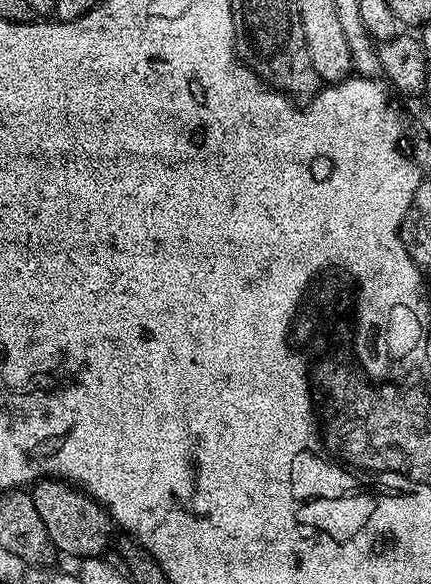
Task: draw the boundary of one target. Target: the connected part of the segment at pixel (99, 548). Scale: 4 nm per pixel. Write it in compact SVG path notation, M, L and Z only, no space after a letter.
M44 478L33 483L32 497L36 512L40 512L40 520L44 520L44 528L48 528L48 536L63 555L71 554L74 560L103 557L112 542L112 519L106 507L101 506L92 495L73 482Z

